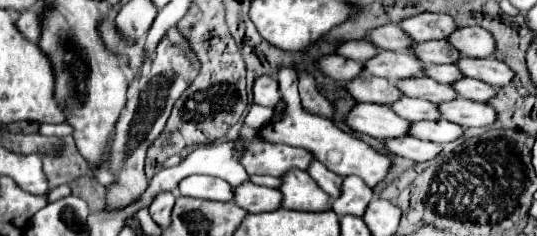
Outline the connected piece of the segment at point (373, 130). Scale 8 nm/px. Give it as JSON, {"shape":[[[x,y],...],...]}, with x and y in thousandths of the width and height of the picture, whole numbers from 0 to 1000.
{"shape":[[[665,441],[646,492],[646,525],[665,559],[713,593],[758,576],[765,534],[762,508],[743,500],[724,449],[713,441]]]}

